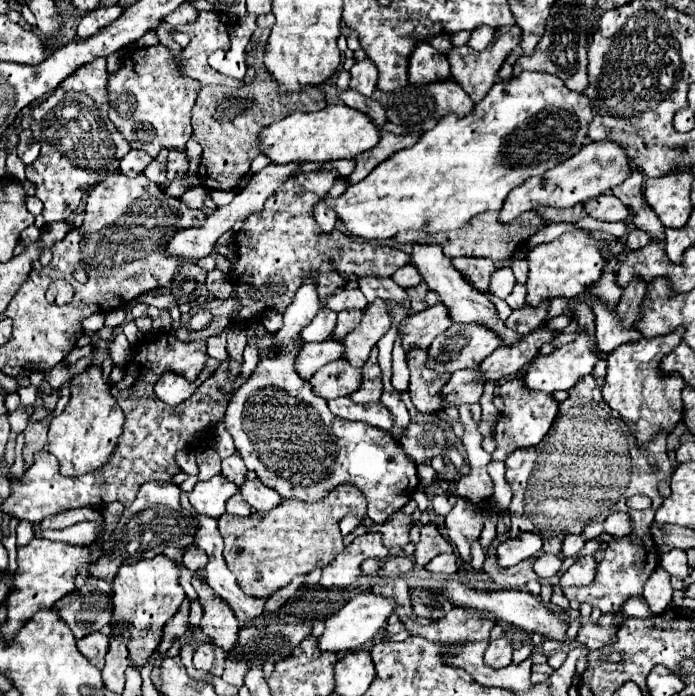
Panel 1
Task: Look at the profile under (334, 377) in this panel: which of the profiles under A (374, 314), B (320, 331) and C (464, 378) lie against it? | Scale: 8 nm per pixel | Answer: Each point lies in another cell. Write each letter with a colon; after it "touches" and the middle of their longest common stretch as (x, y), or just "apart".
A: touches (350, 363)
B: apart
C: apart

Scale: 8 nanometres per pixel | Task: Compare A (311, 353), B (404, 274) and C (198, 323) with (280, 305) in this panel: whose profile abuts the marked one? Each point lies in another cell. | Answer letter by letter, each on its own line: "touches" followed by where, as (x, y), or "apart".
A: apart
B: touches (399, 268)
C: touches (211, 322)

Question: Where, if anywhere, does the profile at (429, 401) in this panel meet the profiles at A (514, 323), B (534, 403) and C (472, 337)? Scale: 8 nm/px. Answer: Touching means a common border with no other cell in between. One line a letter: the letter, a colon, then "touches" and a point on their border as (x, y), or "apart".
A: apart
B: apart
C: touches (431, 368)

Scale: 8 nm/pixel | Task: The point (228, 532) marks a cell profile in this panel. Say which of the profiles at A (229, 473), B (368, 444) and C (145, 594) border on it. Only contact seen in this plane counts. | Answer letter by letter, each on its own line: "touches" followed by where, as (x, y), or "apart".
A: apart
B: touches (330, 493)
C: apart

